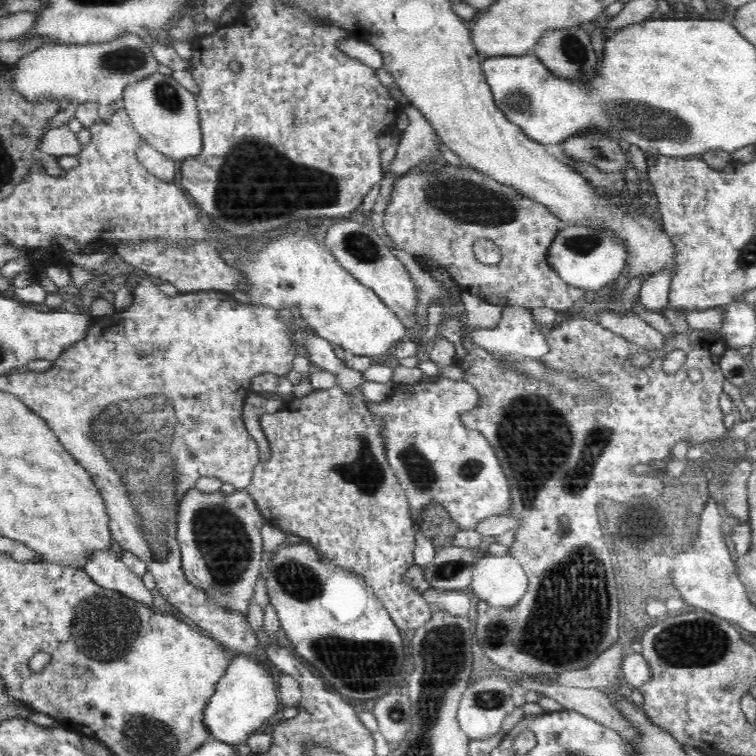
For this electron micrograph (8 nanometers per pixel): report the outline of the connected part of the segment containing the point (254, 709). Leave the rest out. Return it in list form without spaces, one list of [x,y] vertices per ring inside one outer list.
[[[232,655],[226,672],[218,681],[216,692],[206,704],[205,718],[207,729],[218,741],[226,744],[246,742],[250,734],[260,729],[266,720],[272,718],[278,710],[278,686],[273,673],[276,667],[270,662],[262,662],[253,656]]]

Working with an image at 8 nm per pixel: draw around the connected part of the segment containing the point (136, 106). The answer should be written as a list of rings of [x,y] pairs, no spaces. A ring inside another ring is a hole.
[[[154,74],[130,84],[125,89],[122,101],[141,141],[150,144],[159,154],[182,163],[200,157],[203,135],[196,98],[172,75]]]

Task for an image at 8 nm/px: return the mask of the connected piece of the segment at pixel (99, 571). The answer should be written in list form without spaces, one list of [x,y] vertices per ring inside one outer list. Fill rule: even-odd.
[[[97,551],[90,556],[82,569],[92,581],[108,591],[114,591],[148,609],[153,608],[151,591],[144,586],[143,578],[136,576],[112,551]]]

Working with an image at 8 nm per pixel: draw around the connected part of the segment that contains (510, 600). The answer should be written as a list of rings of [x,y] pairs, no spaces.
[[[510,553],[504,556],[486,554],[476,561],[473,580],[466,590],[495,608],[512,608],[525,596],[528,584],[524,567]]]

